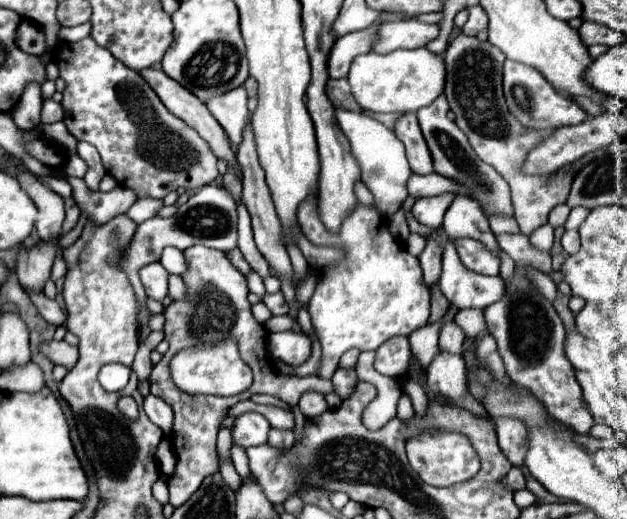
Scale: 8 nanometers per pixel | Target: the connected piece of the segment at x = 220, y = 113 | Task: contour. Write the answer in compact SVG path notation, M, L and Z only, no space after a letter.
M245 86L225 92L223 96L215 96L215 100L207 102L207 108L221 124L221 128L227 132L229 140L233 144L239 144L243 140L243 130L251 120Z

